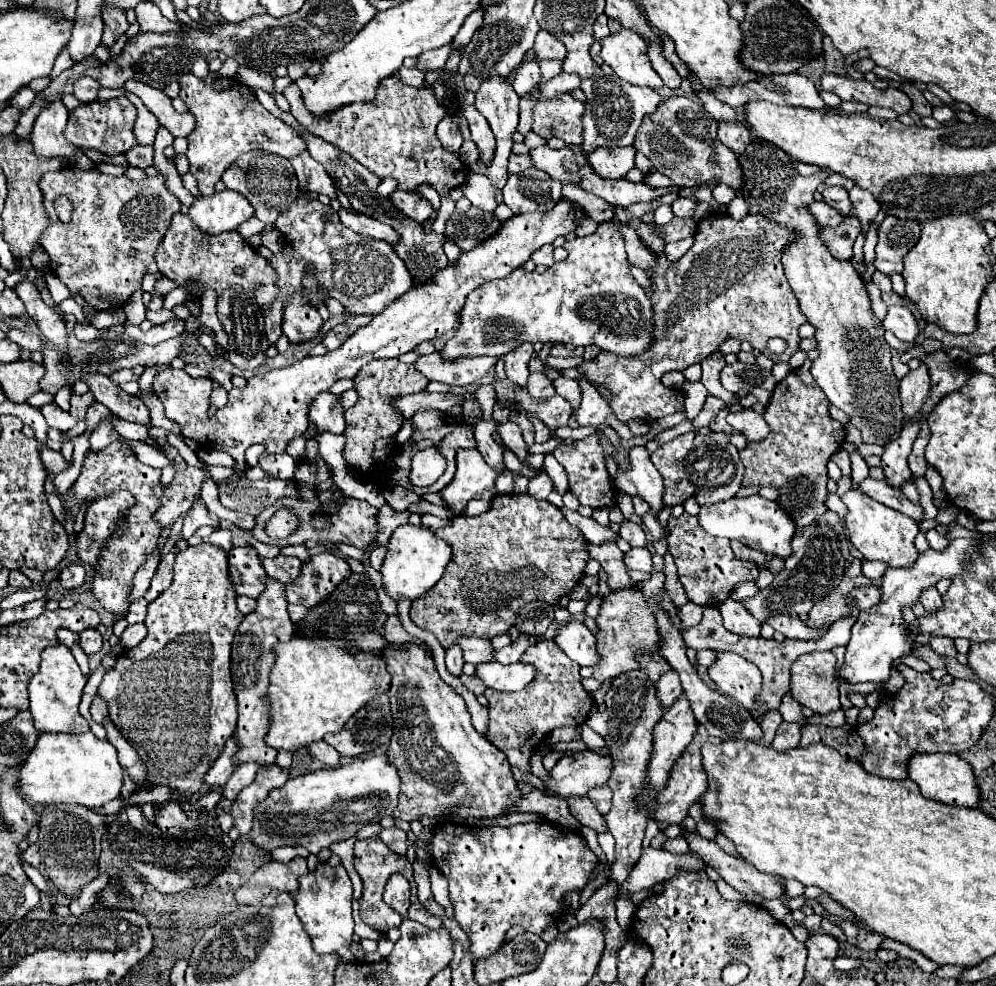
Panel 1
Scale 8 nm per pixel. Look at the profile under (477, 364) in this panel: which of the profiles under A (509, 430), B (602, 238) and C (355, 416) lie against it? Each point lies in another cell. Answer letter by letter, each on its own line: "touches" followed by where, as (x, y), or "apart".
A: apart
B: touches (466, 356)
C: touches (422, 372)

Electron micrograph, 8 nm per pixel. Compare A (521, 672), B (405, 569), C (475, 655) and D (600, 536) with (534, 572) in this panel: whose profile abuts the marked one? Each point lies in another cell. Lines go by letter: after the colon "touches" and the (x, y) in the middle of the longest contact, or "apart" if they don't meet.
A: apart
B: touches (445, 567)
C: touches (474, 635)
D: touches (572, 524)

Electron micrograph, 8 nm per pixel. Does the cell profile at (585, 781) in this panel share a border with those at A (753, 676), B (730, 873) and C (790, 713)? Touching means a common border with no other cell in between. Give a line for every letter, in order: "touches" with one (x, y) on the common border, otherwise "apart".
A: apart
B: apart
C: apart

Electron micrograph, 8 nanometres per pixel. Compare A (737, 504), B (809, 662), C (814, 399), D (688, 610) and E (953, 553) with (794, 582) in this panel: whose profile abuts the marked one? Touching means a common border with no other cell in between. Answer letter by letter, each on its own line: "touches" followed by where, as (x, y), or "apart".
A: touches (790, 545)
B: apart
C: touches (813, 522)
D: apart
E: apart

